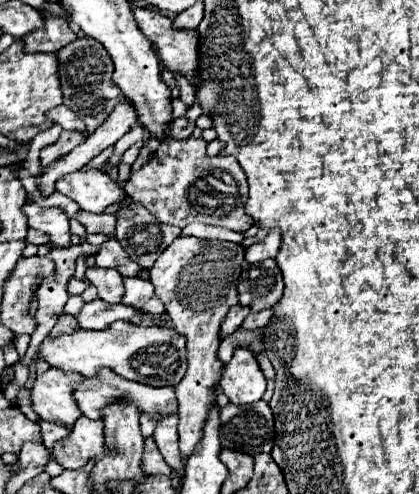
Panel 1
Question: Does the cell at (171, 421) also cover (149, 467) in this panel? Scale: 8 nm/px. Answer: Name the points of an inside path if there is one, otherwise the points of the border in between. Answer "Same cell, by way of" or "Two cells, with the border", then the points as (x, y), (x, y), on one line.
Two cells, with the border (153, 436), (164, 461), (173, 469), (173, 472)

